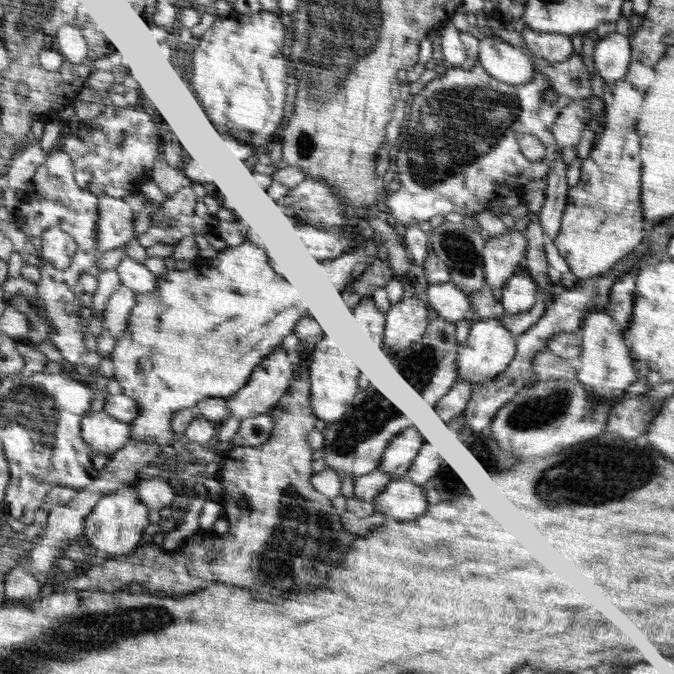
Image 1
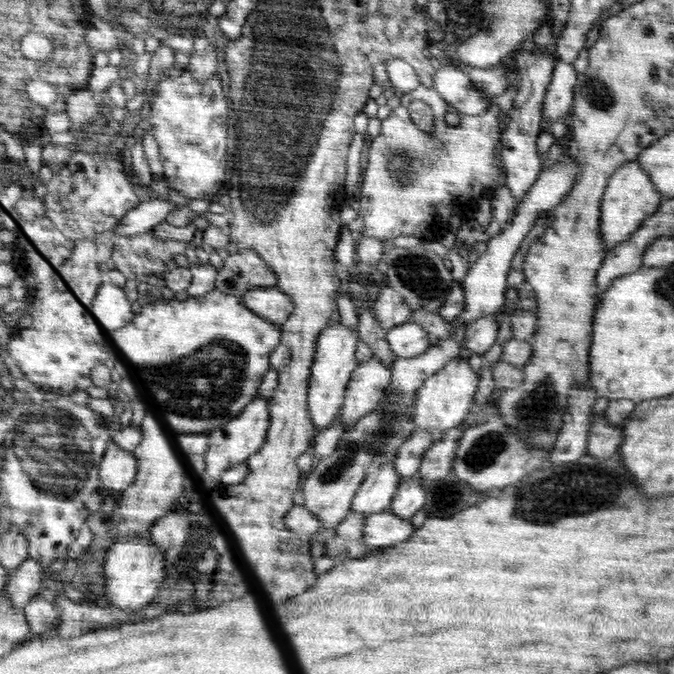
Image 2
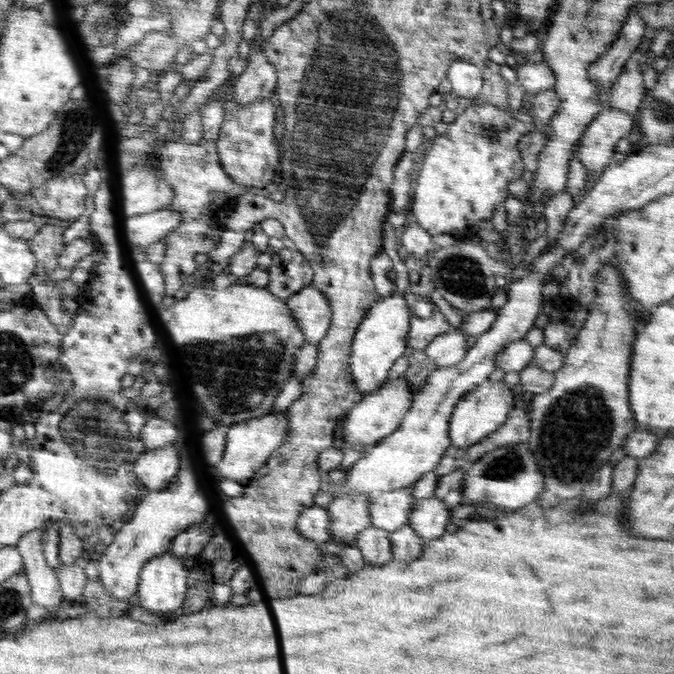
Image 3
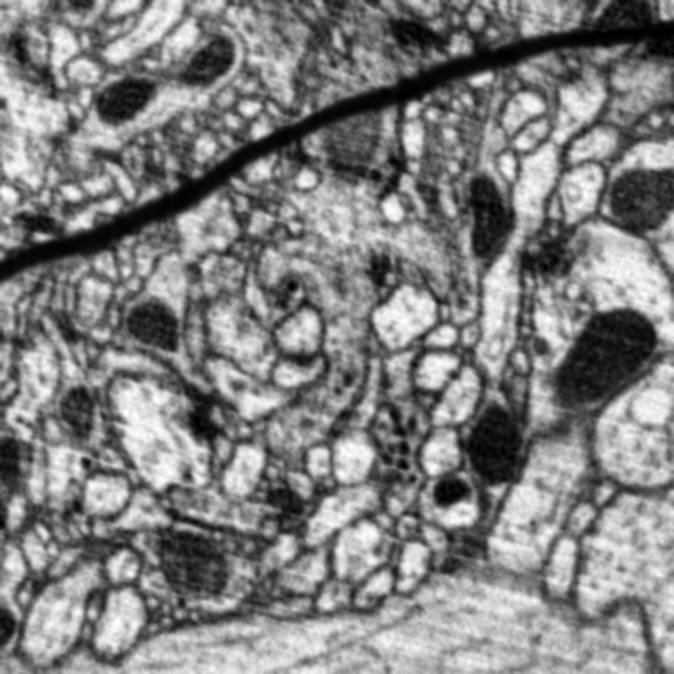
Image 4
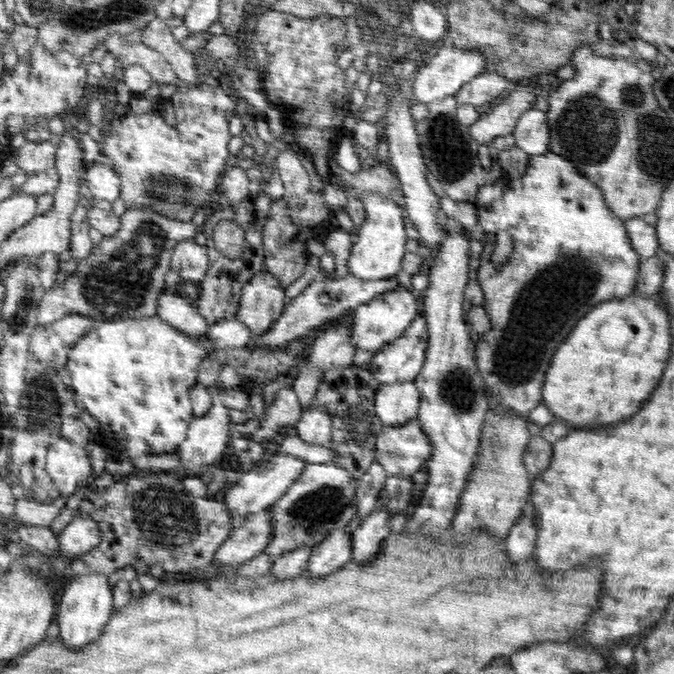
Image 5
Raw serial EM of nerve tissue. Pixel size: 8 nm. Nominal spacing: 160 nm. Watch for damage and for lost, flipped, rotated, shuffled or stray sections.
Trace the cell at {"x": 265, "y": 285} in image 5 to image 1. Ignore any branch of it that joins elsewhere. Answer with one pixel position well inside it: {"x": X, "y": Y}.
{"x": 321, "y": 245}

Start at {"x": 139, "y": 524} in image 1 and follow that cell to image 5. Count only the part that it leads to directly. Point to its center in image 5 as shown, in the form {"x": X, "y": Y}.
{"x": 85, "y": 611}

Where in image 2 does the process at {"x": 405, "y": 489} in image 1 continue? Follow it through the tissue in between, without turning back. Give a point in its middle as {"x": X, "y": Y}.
{"x": 382, "y": 530}

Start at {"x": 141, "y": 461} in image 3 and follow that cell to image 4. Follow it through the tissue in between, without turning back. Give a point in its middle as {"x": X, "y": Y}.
{"x": 106, "y": 494}

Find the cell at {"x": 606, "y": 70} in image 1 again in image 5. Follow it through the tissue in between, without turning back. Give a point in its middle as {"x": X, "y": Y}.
{"x": 531, "y": 133}

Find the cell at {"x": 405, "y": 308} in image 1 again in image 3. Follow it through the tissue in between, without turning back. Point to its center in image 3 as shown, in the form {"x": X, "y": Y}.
{"x": 380, "y": 415}

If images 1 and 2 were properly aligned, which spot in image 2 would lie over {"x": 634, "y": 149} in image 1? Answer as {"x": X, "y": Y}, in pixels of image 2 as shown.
{"x": 598, "y": 157}

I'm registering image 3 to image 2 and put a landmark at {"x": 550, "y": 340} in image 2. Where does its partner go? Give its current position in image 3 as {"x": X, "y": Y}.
{"x": 598, "y": 352}

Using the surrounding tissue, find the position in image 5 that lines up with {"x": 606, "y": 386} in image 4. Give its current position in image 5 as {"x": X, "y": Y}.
{"x": 569, "y": 312}

